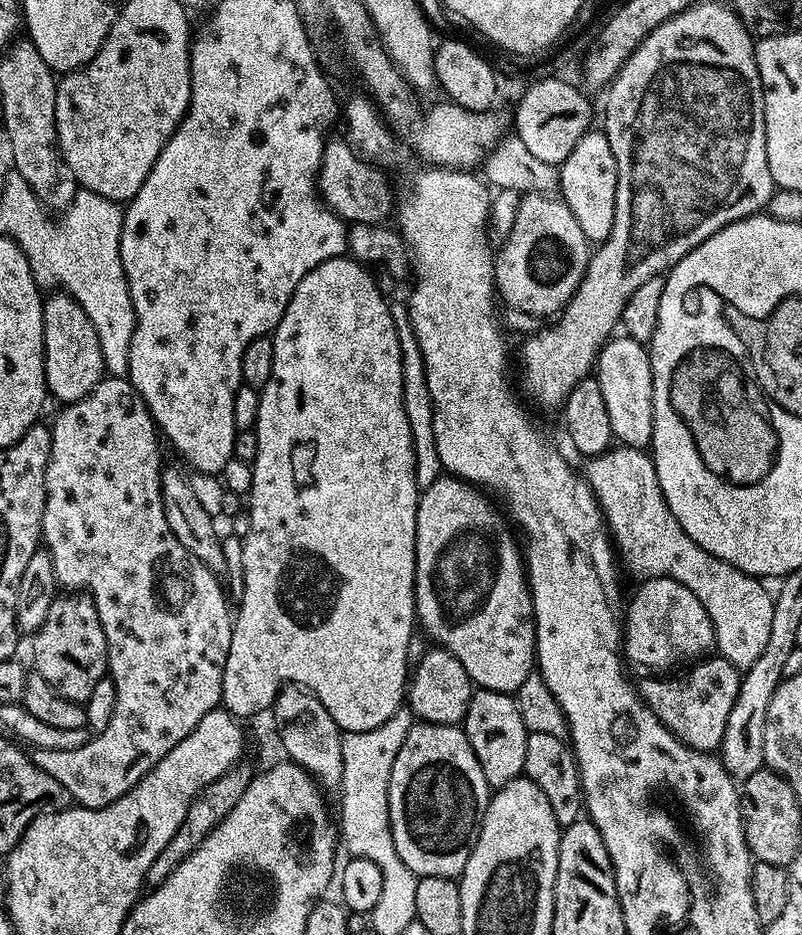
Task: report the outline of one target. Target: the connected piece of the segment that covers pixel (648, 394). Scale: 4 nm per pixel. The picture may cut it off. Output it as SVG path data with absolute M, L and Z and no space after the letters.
M627 334L609 339L596 357L594 378L600 383L600 393L606 402L613 437L623 447L647 449L651 445L654 430L654 386L649 349Z

